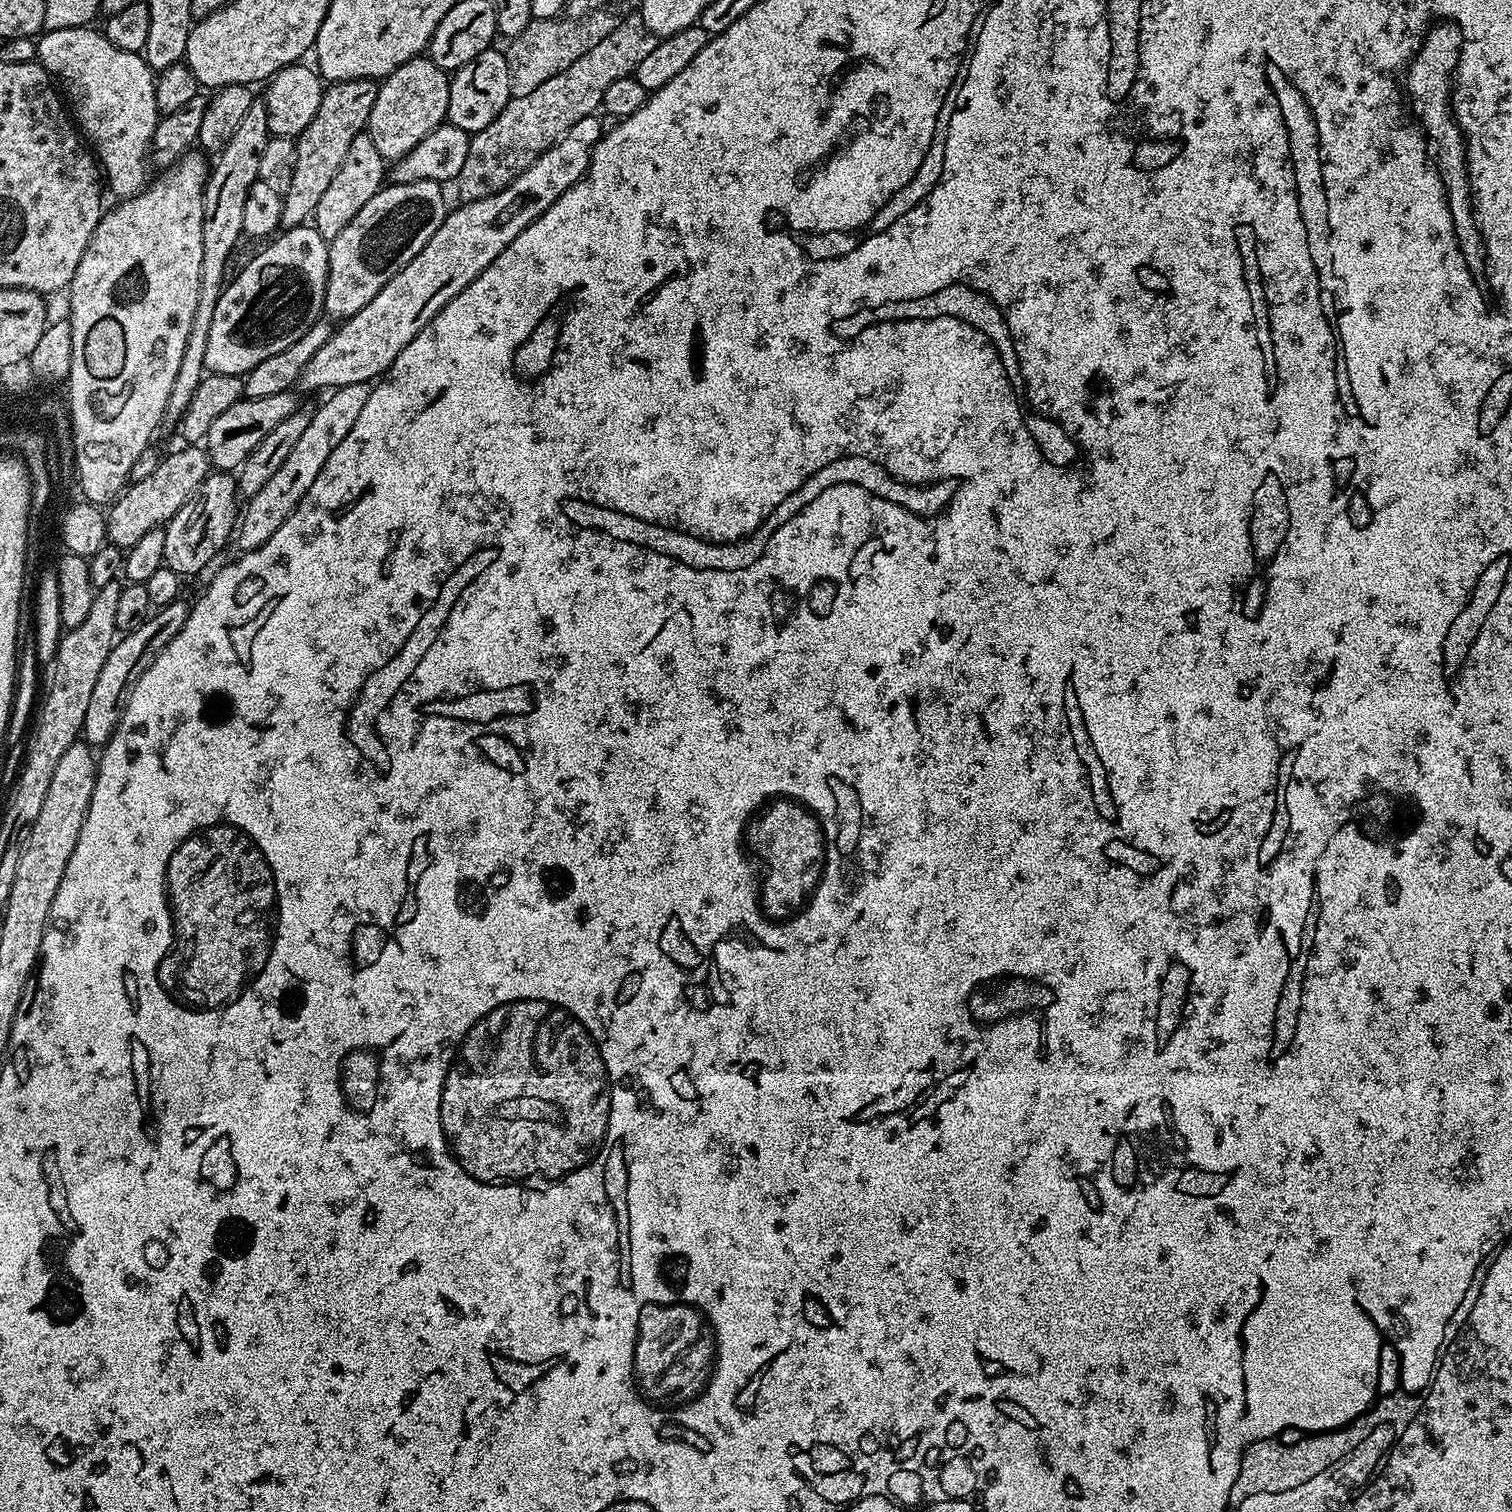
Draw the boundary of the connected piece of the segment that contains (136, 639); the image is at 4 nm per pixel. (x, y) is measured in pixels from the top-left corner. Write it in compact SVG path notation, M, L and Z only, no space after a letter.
M181 598L155 614L149 615L147 620L134 631L121 635L112 645L110 654L106 658L106 666L102 666L102 674L98 674L98 682L94 682L94 691L90 693L90 702L86 705L86 718L82 739L89 746L103 746L114 734L124 713L124 703L128 700L128 693L142 678L145 670L152 665L154 658L168 643L182 630L188 617L189 601Z

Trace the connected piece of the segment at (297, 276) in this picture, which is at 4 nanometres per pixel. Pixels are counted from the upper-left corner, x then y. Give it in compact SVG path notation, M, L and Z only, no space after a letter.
M301 226L283 229L264 246L261 252L259 249L253 255L250 266L246 266L246 270L242 270L238 278L227 281L218 298L218 306L214 306L214 322L210 326L210 338L206 342L204 363L208 372L244 376L254 370L258 362L270 358L270 354L278 354L286 350L286 346L298 342L298 338L302 338L302 334L306 334L306 330L310 330L310 326L321 319L324 295L327 294L329 241L322 238L315 226Z

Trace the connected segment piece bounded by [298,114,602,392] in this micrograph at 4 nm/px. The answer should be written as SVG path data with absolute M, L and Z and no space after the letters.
M599 115L578 118L564 136L551 144L533 164L517 172L502 190L486 198L463 201L451 209L442 226L434 230L430 242L418 250L415 258L398 270L398 274L394 274L362 310L343 321L326 346L306 362L298 388L304 392L316 392L319 388L335 390L342 386L367 385L383 377L394 358L406 350L408 343L440 313L446 302L474 282L474 278L478 278L478 274L482 274L482 270L486 270L486 266L490 266L490 262L494 262L494 258L530 226L530 222L550 210L574 182L584 177L592 165L592 151L601 135Z

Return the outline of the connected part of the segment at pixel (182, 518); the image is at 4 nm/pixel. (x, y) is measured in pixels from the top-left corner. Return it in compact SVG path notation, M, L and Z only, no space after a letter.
M219 470L213 471L196 488L196 493L174 514L164 528L166 534L166 554L164 563L167 568L188 578L200 572L220 551L224 543L231 541L238 524L238 489L236 476Z

